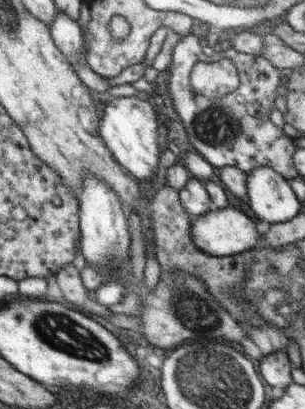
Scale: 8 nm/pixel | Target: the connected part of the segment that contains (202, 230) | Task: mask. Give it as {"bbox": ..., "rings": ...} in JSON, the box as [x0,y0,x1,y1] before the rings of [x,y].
{"bbox":[190,207,259,257],"rings":[[[231,207],[213,208],[195,219],[190,235],[201,251],[214,257],[243,253],[259,243],[255,221]]]}

